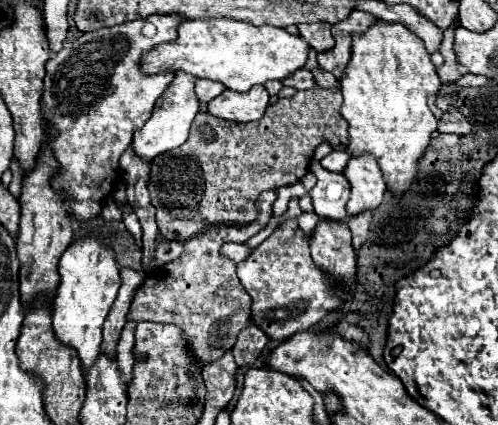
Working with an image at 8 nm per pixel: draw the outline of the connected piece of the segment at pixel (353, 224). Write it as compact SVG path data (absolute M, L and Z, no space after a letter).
M364 211L364 215L356 215L348 219L348 227L352 231L352 245L354 249L360 249L366 239L368 239L368 231L370 231L370 223L372 223L372 213Z

